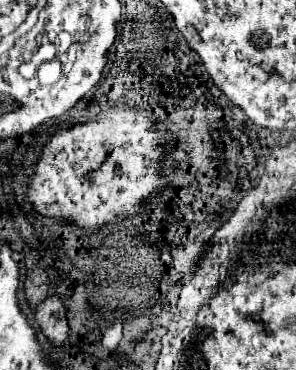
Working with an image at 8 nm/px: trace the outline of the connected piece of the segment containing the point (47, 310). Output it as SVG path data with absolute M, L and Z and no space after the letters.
M56 296L46 298L46 302L42 302L36 308L34 316L42 334L48 338L48 342L52 346L62 346L62 342L68 338L66 308L62 306L62 302Z

